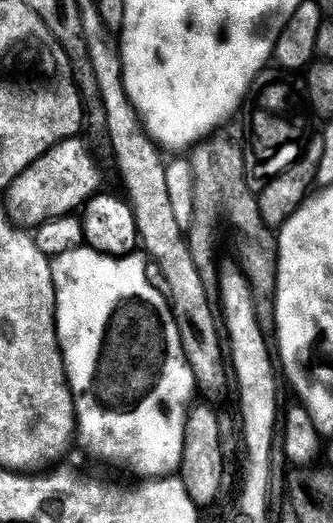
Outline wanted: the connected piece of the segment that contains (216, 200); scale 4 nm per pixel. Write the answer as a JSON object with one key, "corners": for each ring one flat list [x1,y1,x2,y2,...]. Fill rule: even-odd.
{"corners":[[216,131,210,137,200,142,191,150,192,170,190,176,196,185,196,212,192,214,190,232,187,234,188,246,194,255,194,264,198,267,198,275,202,275,202,287,206,287,206,295,213,303,220,300,220,271,216,261,216,228,220,225,220,208,224,201,228,204,228,217,234,228,240,232,240,257,242,269,247,274,252,285,252,293,256,300,257,318,261,327,271,330,276,324,273,312,276,296,276,272,278,271,278,237,268,228,262,215,256,217,258,205,252,205,257,198,254,189,248,186,244,178,246,166,246,149,228,133],[192,228,192,229,191,229],[244,260,244,261,243,261]]}

